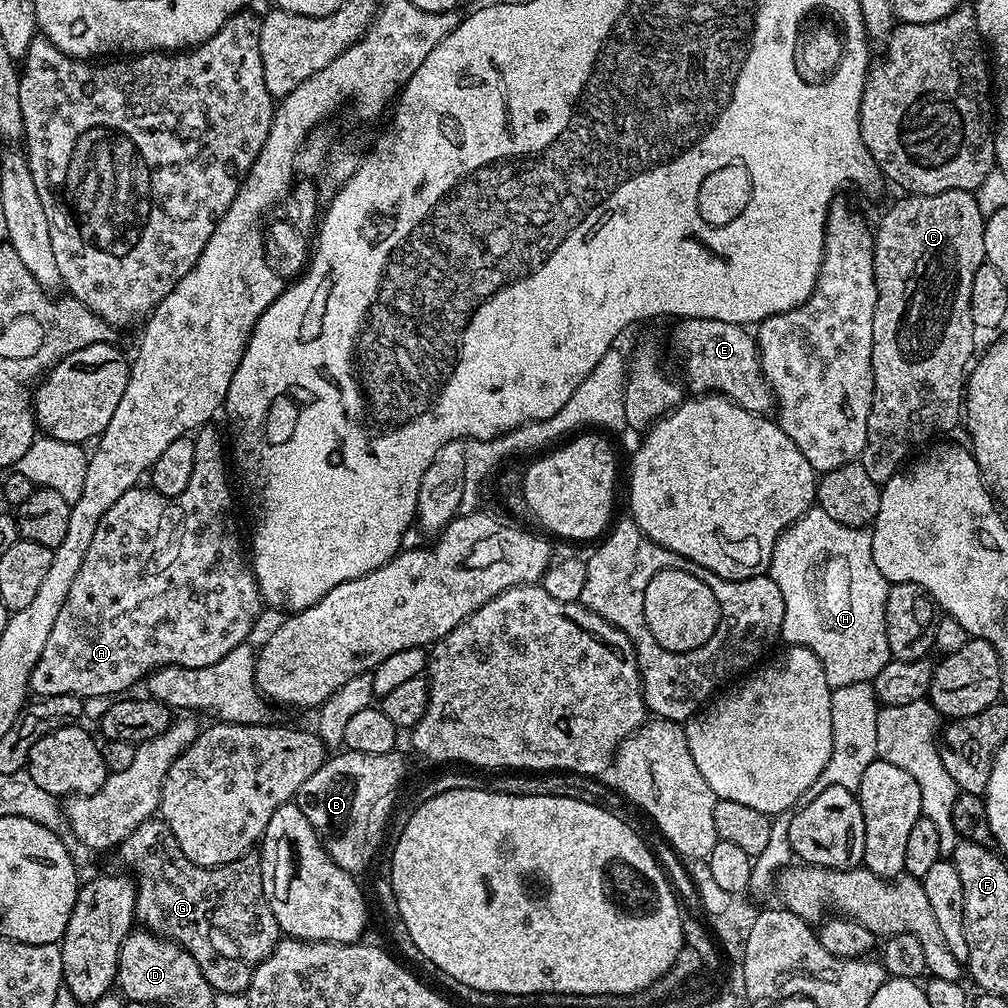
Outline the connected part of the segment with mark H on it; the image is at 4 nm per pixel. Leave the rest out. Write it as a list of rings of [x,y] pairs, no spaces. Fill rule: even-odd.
[[[803,516],[784,529],[772,551],[770,575],[782,590],[784,621],[780,627],[783,643],[810,650],[822,662],[826,670],[826,682],[832,689],[867,681],[878,675],[882,666],[893,659],[890,642],[887,641],[887,598],[889,588],[866,588],[872,580],[884,576],[874,566],[874,554],[864,560],[812,560],[806,570],[808,582],[824,584],[824,588],[804,588],[804,580],[792,580],[796,572],[788,572],[788,560],[792,560],[792,540],[808,540],[808,520]]]

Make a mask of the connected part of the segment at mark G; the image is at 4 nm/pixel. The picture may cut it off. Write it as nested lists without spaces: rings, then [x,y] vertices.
[[[163,818],[143,820],[119,844],[119,852],[133,872],[135,919],[153,936],[189,952],[213,992],[247,993],[254,970],[282,939],[268,905],[266,876],[260,873],[259,858],[245,854],[229,864],[203,868],[186,858]]]

